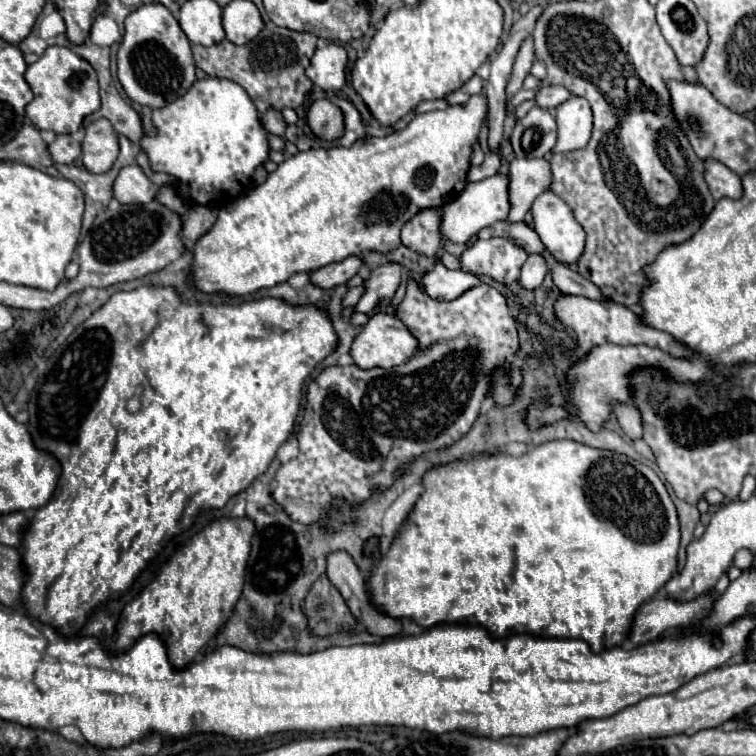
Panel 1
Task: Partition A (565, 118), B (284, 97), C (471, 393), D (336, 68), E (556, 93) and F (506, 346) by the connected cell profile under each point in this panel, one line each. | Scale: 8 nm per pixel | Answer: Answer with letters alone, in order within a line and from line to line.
A
B
C F
D
E

